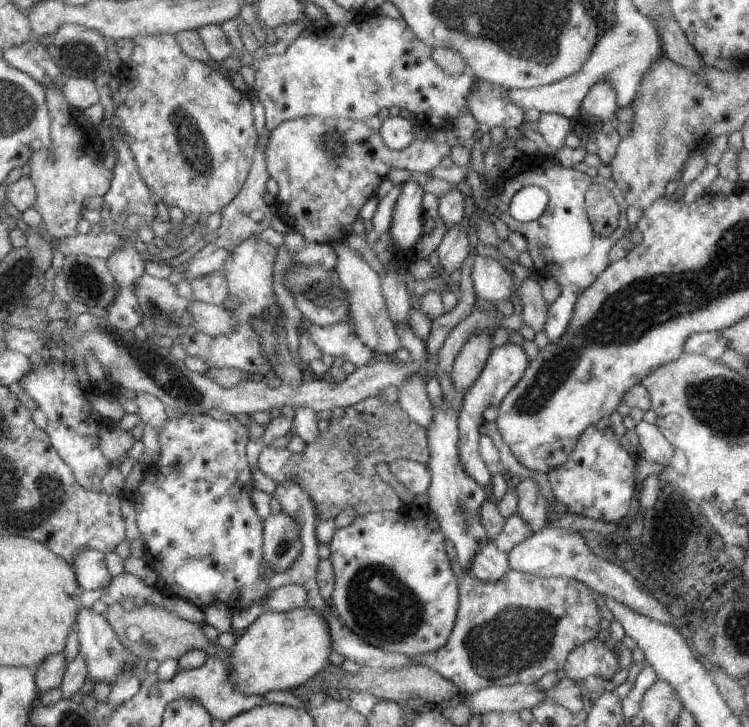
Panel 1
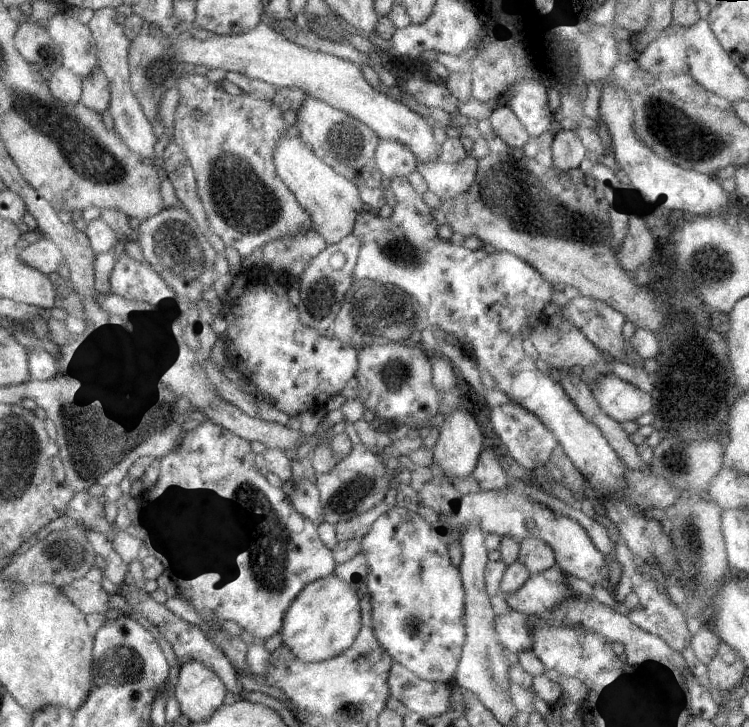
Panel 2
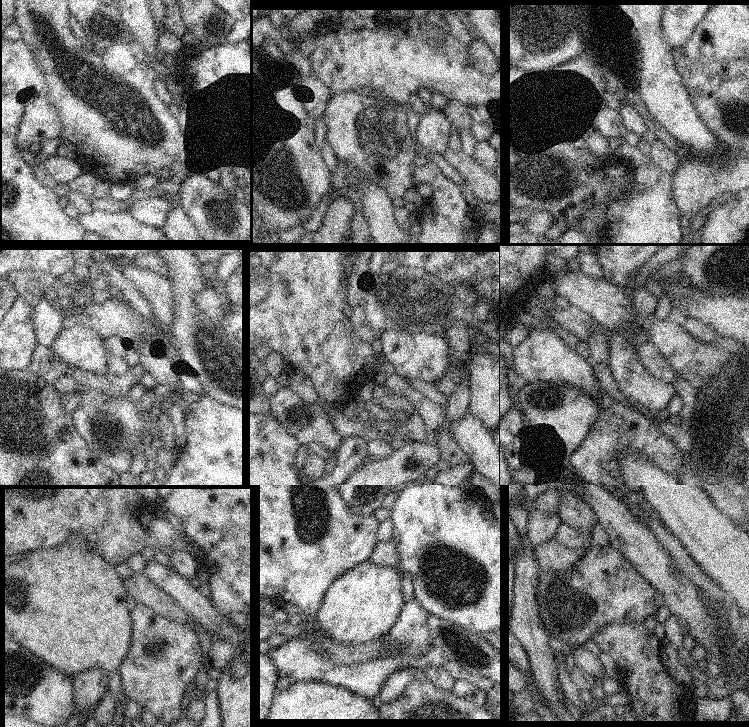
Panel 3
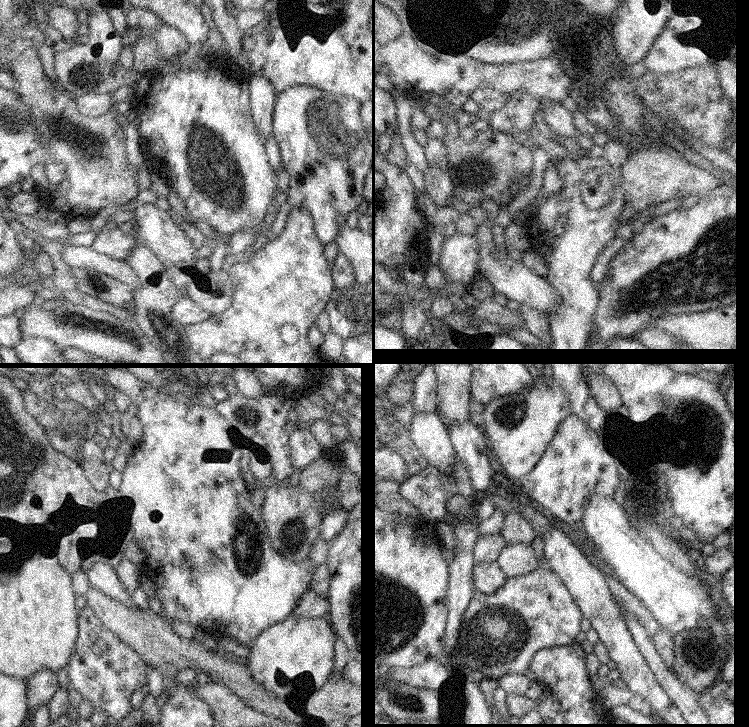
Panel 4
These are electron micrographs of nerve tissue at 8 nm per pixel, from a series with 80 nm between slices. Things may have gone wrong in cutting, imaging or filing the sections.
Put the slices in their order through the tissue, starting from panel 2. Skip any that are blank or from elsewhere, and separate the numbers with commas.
2, 3, 4, 1

